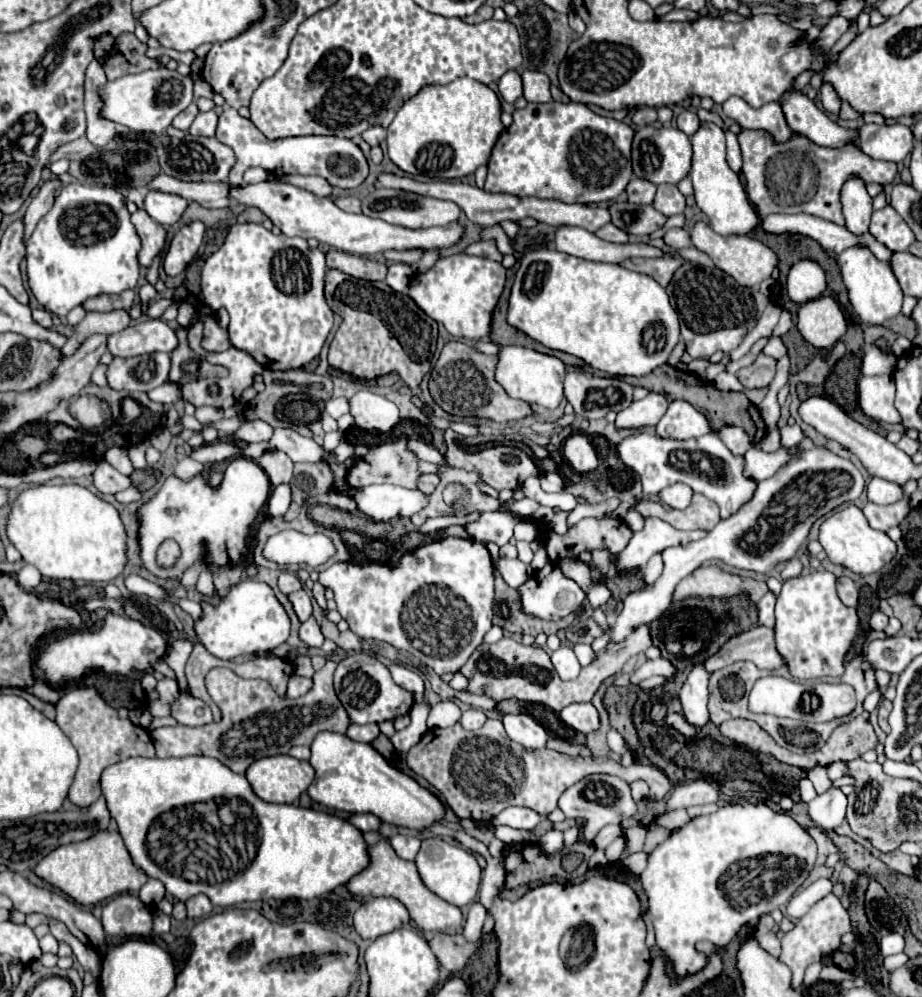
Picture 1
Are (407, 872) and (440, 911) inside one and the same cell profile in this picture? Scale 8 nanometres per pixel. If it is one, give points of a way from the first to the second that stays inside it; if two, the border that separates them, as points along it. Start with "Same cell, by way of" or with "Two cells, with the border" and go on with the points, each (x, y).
Same cell, by way of (421, 892)

